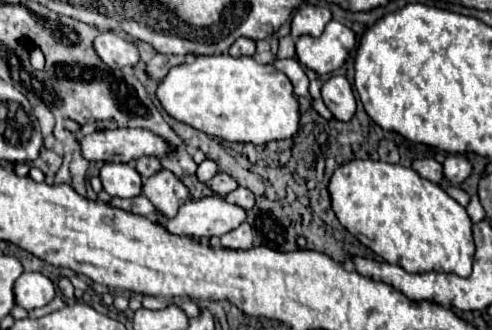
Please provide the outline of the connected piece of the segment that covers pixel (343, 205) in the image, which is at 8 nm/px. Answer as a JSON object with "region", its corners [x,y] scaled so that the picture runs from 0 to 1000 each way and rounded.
{"region":[[[717,485],[681,515],[669,552],[673,624],[689,673],[746,752],[770,770],[783,794],[807,800],[835,830],[856,824],[917,824],[937,842],[957,830],[957,800],[965,776],[965,739],[957,709],[957,661],[949,636],[925,612],[896,564],[860,545],[835,509],[815,497],[787,497],[762,485]]]}

